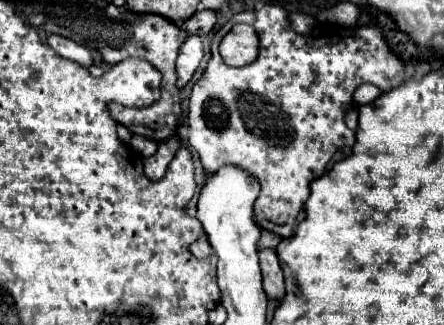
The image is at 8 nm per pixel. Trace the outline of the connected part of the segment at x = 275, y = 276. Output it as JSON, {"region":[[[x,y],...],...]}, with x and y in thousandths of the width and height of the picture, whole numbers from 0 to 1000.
{"region":[[[613,766],[586,772],[586,828],[590,828],[590,883],[604,920],[635,920],[640,914],[640,852],[626,809],[626,785]]]}

